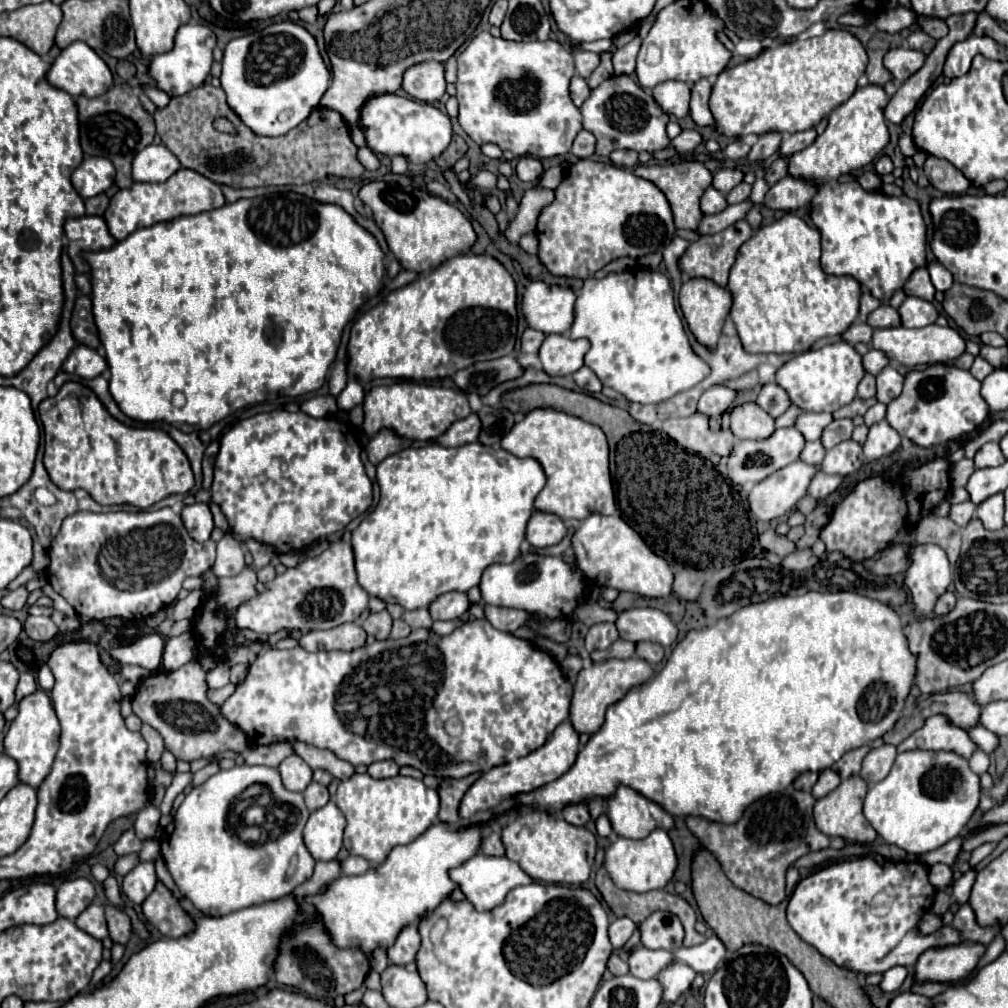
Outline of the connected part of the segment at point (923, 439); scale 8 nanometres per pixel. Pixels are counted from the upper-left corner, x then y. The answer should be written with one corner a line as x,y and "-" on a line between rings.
932,364
926,370
912,370
906,374
904,390
888,404
886,420
900,434
930,448
948,440
956,440
974,432
988,416
988,406
980,396
980,382
954,364

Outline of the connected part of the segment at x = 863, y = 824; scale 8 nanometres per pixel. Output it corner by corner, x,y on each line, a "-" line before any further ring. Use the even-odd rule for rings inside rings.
850,776
848,780
842,780
836,790
832,790
828,796
816,800
814,804
814,824
818,824
818,830
826,836
840,836
844,840
854,842
874,842
876,830
870,826
870,822
862,814
862,802
866,796
866,782
860,776

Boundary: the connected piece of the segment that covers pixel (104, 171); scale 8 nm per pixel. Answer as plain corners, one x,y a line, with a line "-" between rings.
102,156
86,158
74,172
72,184
82,198
92,198
106,192
114,182
114,166

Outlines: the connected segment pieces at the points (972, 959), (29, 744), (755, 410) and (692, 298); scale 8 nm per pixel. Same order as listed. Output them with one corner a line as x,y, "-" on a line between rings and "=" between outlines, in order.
968,940
950,944
950,946
928,948
916,964
916,980
920,980
920,982
960,980
976,968
984,950
986,950
984,944
968,942
=
38,688
34,694
24,696
18,702
18,716
12,720
10,730
4,738
6,754
18,762
18,768
20,768
18,778
24,784
38,788
42,784
42,780
48,776
54,756
58,752
58,738
60,738
60,724
58,724
58,718
56,718
48,692
=
744,402
730,410
730,430
740,440
764,440
776,428
774,418
766,414
756,402
=
690,278
682,284
680,288
680,294
678,294
678,302
680,302
680,308
682,308
682,314
684,314
684,320
690,328
690,332
694,334
694,338
704,344
706,348
714,350
716,344
718,344
718,338
720,338
720,332
722,332
722,326
724,326
724,320
732,308
732,294
714,284
712,280
706,280
706,278

